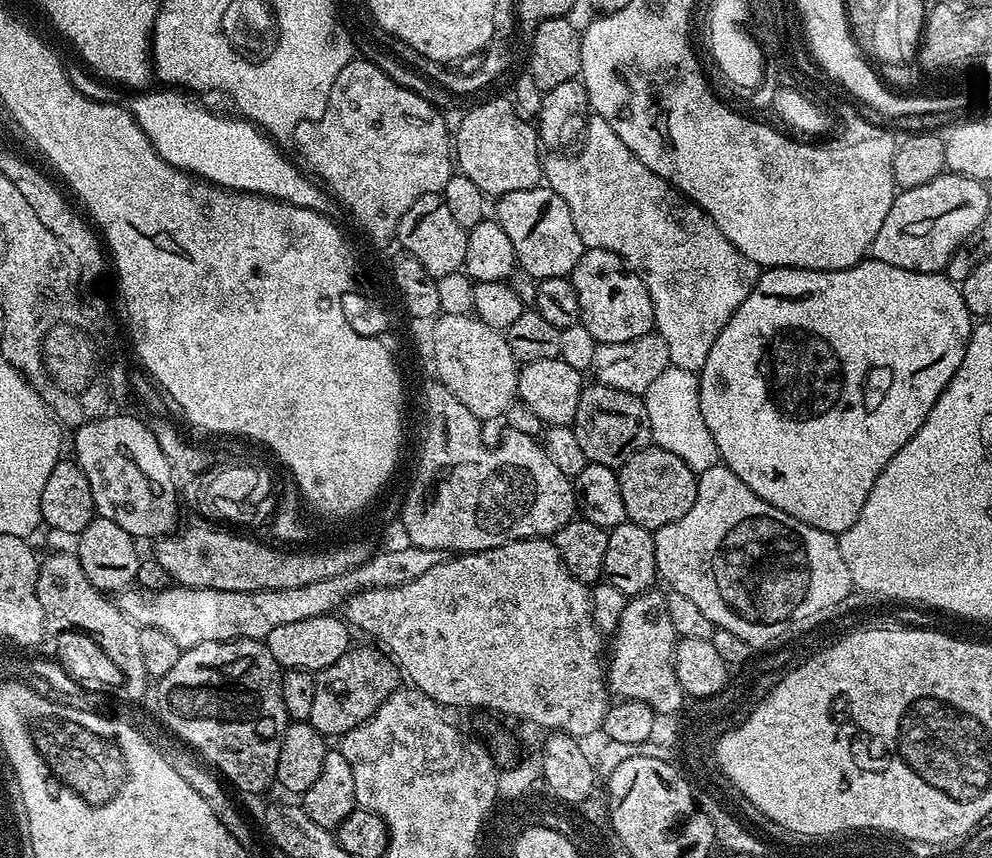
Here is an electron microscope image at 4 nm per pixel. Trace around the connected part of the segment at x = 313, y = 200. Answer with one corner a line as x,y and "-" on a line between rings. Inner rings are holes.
162,90
136,97
129,102
128,109
150,133
156,152
168,164
229,190
267,196
296,208
329,211
331,197
314,186
314,182
306,174
305,177
251,121
218,116
181,91

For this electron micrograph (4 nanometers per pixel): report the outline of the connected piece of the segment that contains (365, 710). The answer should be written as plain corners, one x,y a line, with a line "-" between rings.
349,647
348,652
342,654
342,658
338,658
338,662
334,662
334,666
326,666
326,670
322,670
316,676
314,706
310,710
310,718
307,723
312,724
314,730
318,730
321,736
339,738
344,733
354,730
354,726
366,722
380,709
382,702
386,702
386,698
390,698
390,694
401,687
402,673
400,669
383,651
380,652
375,652
372,648

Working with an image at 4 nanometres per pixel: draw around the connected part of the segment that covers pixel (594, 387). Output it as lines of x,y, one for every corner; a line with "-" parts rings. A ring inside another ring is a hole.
592,382
584,387
582,398
578,398
578,414
574,414
570,426
589,464
601,464
607,468
619,470
630,454
652,444
650,414
646,414
643,399
605,384

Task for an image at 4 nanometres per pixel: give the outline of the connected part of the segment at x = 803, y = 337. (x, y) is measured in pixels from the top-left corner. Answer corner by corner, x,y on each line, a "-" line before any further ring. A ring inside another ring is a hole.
875,258
859,260
849,268
769,268
761,271
746,302
734,310
730,322
722,326
722,334
714,338
714,346
710,346
710,354
706,354
706,362
699,370
700,409
706,430
710,430
723,464
734,470
758,498
818,530
833,534
845,532
858,522
858,514
862,514
862,506
866,506
866,498
886,462
918,434
918,426
926,422
926,414
934,410
934,402
938,402
958,366
962,366
973,327
974,317
968,311
963,291
947,275
938,272
902,270

